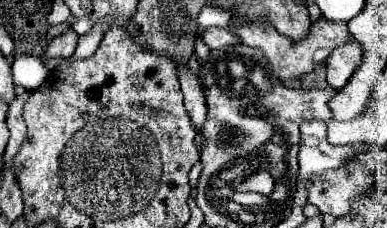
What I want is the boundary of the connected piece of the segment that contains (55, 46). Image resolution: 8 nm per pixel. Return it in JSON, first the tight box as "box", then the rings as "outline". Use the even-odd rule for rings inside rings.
{"box":[45,26,79,58],"outline":[[[69,26],[63,34],[55,36],[49,42],[49,46],[45,50],[45,58],[69,58],[75,52],[77,40],[79,40],[79,34]]]}

